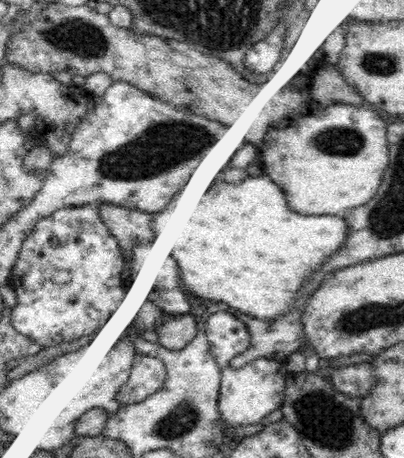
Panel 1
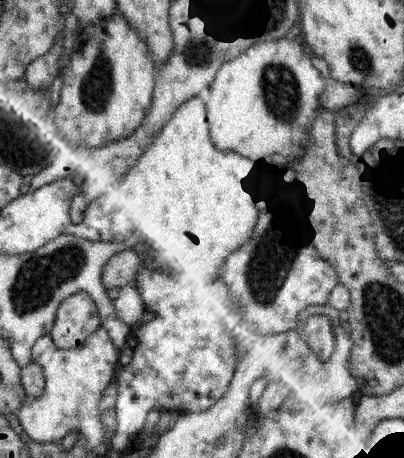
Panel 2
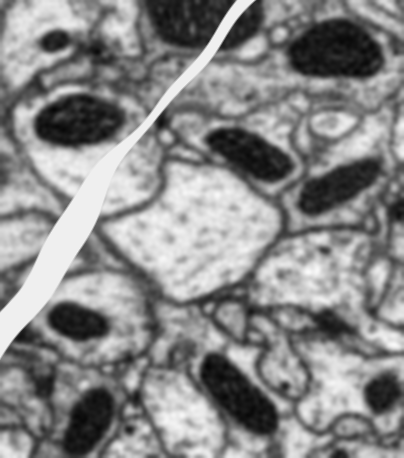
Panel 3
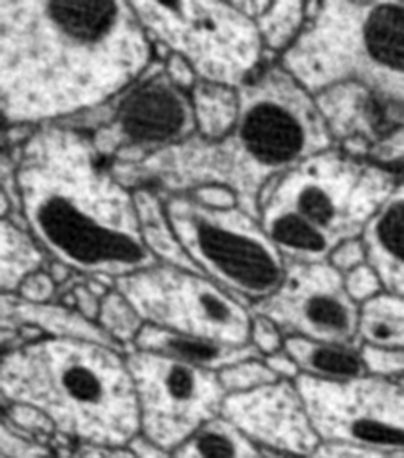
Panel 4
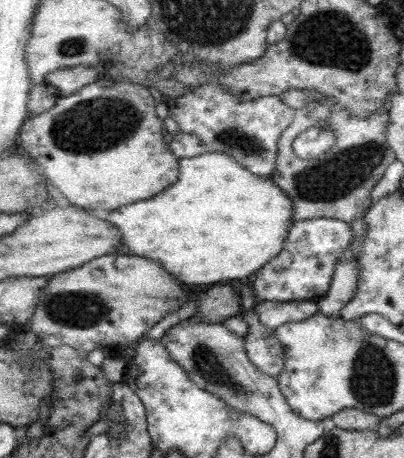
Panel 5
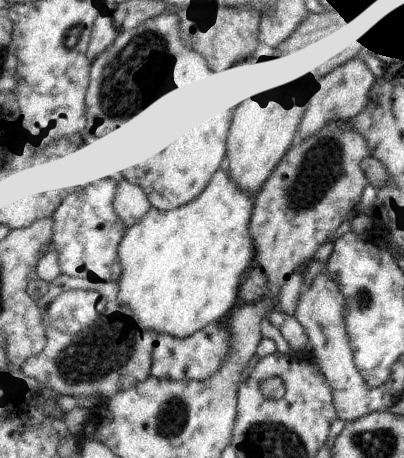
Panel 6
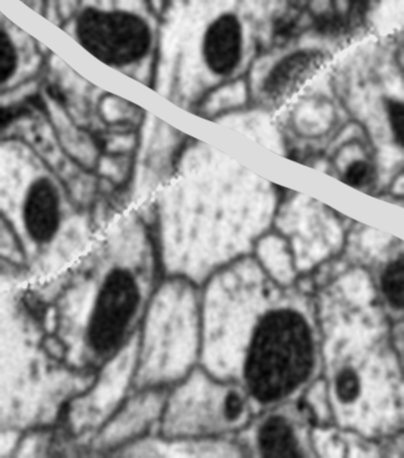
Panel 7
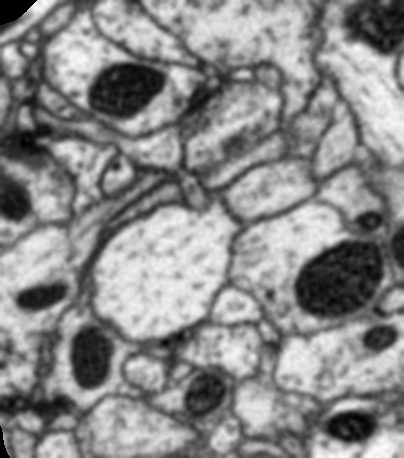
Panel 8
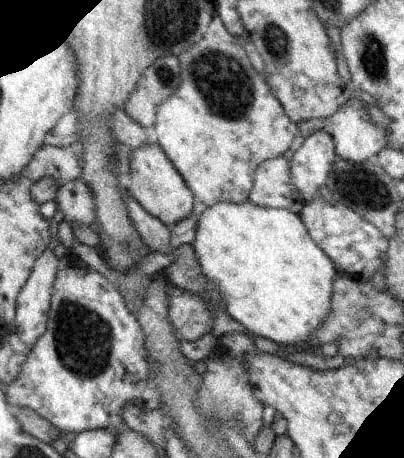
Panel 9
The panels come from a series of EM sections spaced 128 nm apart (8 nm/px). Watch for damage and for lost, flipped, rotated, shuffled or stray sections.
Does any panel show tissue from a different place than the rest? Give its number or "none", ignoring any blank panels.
4

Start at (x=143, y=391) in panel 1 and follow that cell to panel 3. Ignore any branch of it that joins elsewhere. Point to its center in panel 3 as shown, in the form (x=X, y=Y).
(x=283, y=370)

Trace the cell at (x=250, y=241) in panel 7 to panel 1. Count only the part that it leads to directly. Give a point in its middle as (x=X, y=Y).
(x=236, y=245)

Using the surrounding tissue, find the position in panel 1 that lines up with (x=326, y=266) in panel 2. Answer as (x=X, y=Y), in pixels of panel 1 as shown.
(x=133, y=93)

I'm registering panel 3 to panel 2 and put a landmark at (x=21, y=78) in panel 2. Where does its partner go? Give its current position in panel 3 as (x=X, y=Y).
(x=52, y=396)

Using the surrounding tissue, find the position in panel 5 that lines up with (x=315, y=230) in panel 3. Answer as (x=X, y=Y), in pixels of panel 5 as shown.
(x=305, y=222)

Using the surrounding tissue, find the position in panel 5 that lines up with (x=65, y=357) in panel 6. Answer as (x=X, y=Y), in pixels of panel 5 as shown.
(x=367, y=145)

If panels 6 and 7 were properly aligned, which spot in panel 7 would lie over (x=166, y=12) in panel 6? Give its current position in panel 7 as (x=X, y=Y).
(x=257, y=423)

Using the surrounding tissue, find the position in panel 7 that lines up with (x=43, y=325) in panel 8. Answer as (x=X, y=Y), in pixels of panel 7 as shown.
(x=255, y=35)

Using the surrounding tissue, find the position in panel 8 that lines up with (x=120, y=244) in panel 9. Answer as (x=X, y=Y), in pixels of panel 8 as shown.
(x=205, y=145)

